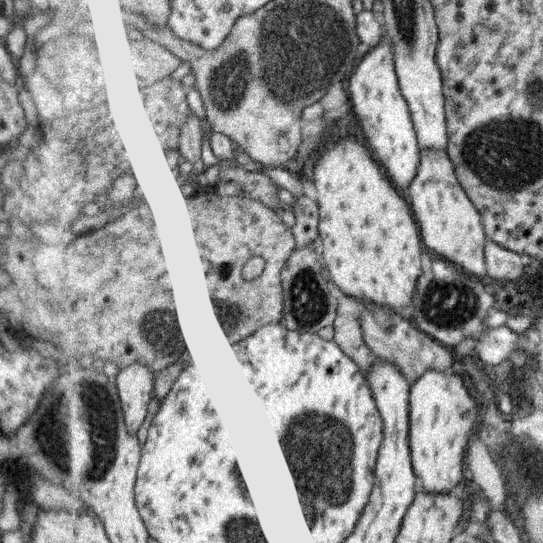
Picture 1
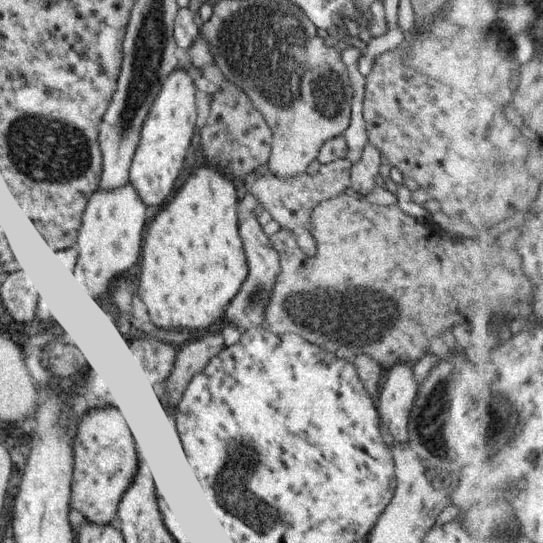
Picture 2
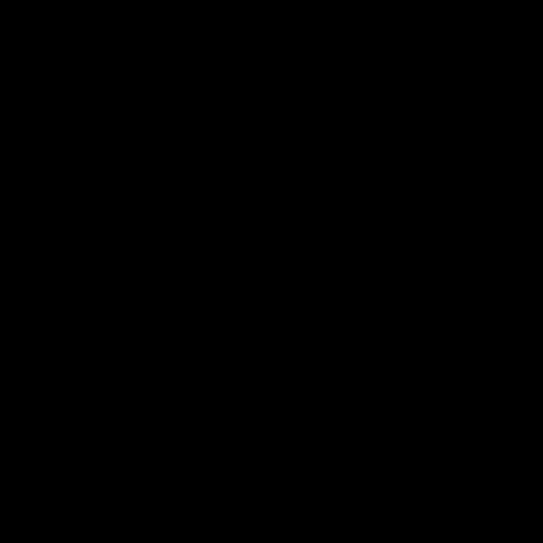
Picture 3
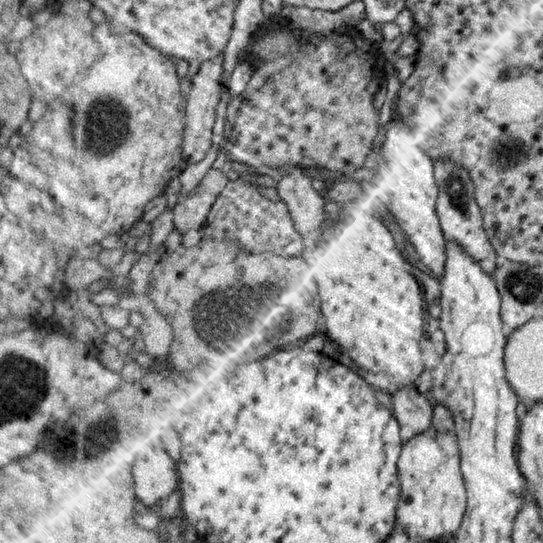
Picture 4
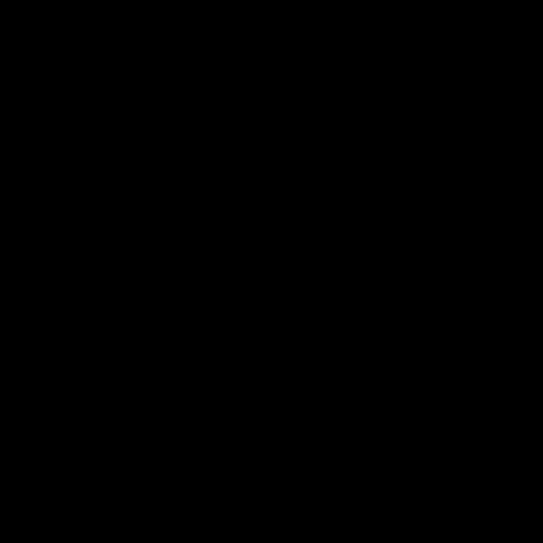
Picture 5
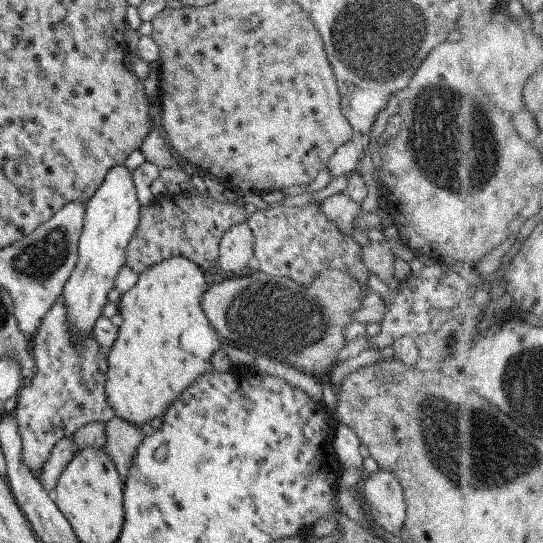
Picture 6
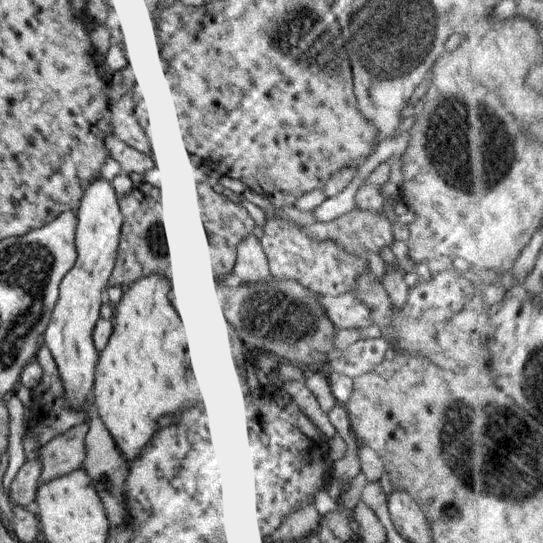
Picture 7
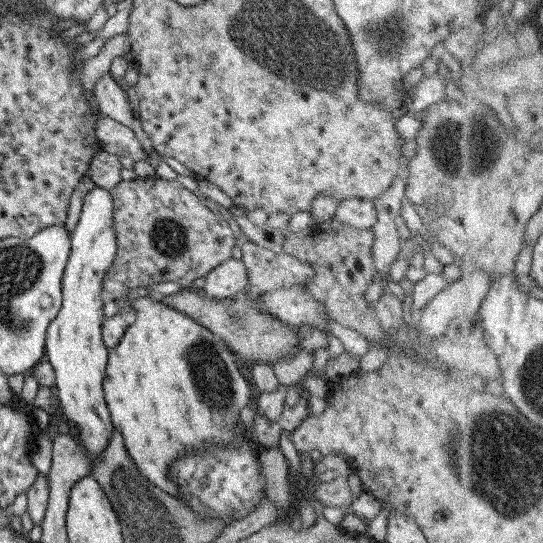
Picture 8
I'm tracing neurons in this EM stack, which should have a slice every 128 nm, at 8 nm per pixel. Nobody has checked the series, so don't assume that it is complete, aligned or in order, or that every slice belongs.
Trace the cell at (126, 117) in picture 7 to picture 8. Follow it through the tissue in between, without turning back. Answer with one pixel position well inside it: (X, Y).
(112, 100)

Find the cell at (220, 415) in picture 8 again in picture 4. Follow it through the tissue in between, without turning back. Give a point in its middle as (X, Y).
(373, 307)

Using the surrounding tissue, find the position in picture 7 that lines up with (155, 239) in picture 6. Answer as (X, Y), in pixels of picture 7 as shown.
(143, 241)

